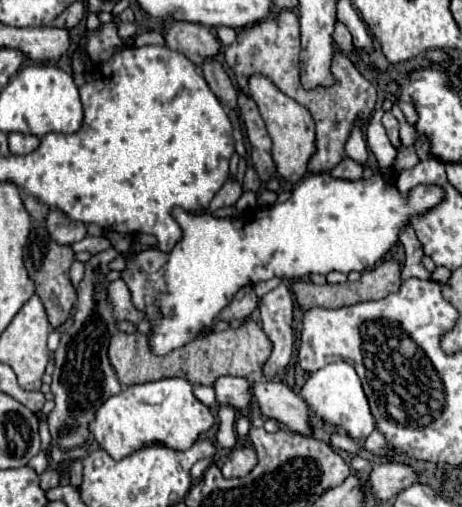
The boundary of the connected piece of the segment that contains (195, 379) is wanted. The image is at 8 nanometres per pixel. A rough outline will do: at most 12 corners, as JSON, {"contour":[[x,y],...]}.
{"contour":[[255,320],[165,356],[117,332],[109,360],[127,386],[171,378],[211,386],[257,374],[273,342]]}

